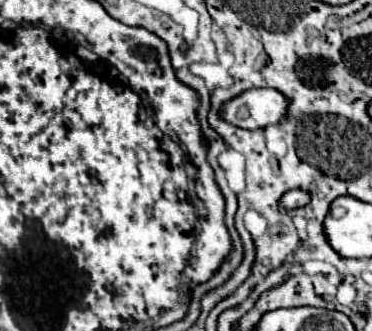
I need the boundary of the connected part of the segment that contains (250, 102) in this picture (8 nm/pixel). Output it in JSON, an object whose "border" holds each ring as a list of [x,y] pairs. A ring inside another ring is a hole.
{"border":[[[247,89],[221,105],[219,117],[241,129],[263,129],[287,113],[287,99],[275,89]]]}

